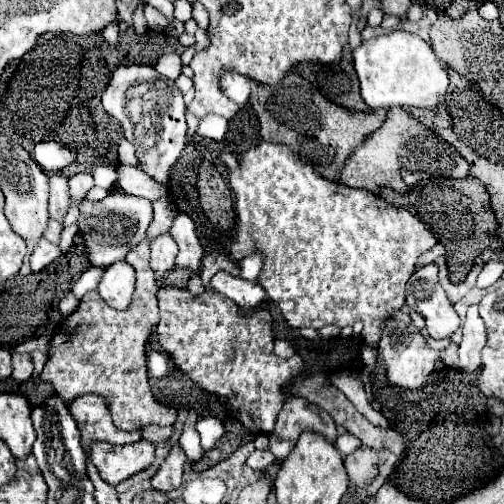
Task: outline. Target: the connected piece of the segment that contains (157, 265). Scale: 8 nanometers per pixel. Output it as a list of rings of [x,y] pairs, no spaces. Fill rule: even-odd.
[[[168,233],[158,237],[158,239],[154,239],[152,255],[150,255],[150,265],[152,265],[154,275],[156,275],[158,281],[166,279],[174,271],[176,255],[178,255],[178,247],[176,247],[174,239]]]

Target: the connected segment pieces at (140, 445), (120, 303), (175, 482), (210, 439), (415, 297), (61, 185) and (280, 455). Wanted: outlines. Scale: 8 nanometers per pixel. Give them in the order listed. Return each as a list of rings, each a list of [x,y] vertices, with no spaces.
[[[140,439],[130,445],[96,443],[90,455],[90,461],[98,467],[102,479],[106,479],[110,485],[118,485],[134,473],[150,467],[154,459],[156,445],[148,439]]]
[[[124,259],[108,265],[106,273],[98,285],[102,299],[118,311],[124,311],[126,307],[130,307],[134,289],[136,289],[136,271]]]
[[[174,445],[170,455],[162,461],[158,473],[152,477],[152,487],[158,491],[172,491],[184,483],[186,455],[180,445]]]
[[[206,417],[206,419],[200,419],[198,425],[196,425],[198,433],[200,433],[200,439],[202,439],[202,449],[208,451],[224,433],[224,425],[214,419],[214,417]]]
[[[428,263],[412,275],[406,285],[406,305],[424,317],[434,339],[450,337],[458,329],[460,321],[438,281],[436,263]]]
[[[62,175],[50,177],[50,217],[64,223],[64,217],[70,207],[70,193],[68,193],[68,179]]]
[[[302,397],[288,399],[276,419],[274,433],[270,435],[270,451],[278,461],[284,461],[292,453],[300,433],[304,431],[318,433],[328,443],[336,443],[336,425],[328,413],[322,409],[314,411],[314,407]]]

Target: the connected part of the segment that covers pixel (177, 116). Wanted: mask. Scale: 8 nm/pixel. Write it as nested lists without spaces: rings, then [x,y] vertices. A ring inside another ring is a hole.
[[[130,65],[130,67],[118,67],[112,73],[110,85],[102,95],[102,105],[116,121],[120,121],[126,139],[134,145],[138,159],[142,161],[142,169],[158,183],[162,183],[168,177],[170,167],[176,163],[187,143],[187,123],[185,119],[185,103],[180,89],[176,83],[164,75],[160,75],[154,67],[146,65]]]

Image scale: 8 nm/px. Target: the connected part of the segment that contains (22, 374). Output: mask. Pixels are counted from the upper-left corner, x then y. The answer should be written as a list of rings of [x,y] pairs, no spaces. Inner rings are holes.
[[[12,353],[12,379],[18,383],[24,383],[26,379],[30,379],[32,375],[32,359],[28,353],[20,355],[20,353]]]

